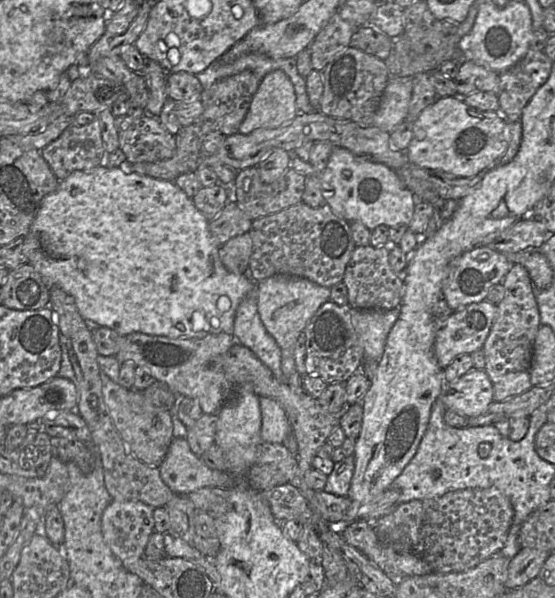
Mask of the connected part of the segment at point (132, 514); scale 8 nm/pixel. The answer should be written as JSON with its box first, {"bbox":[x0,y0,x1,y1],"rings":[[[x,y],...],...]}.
{"bbox":[101,499,154,560],"rings":[[[113,499],[101,519],[104,541],[121,560],[145,556],[154,529],[154,508],[140,501]]]}

